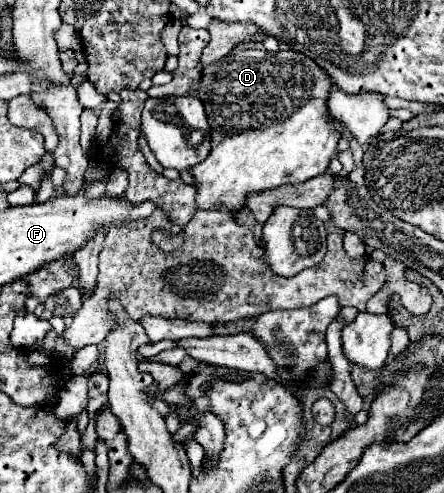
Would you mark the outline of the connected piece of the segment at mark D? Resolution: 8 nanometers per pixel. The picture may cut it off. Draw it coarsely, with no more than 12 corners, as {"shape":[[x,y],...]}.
{"shape":[[295,50],[203,72],[197,208],[325,174],[337,86]]}

